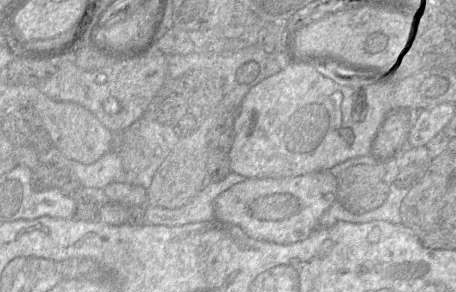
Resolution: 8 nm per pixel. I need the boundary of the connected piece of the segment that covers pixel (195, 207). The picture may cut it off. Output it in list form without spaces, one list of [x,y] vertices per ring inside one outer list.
[[[230,171],[222,180],[210,181],[190,202],[180,208],[167,209],[145,205],[145,223],[164,226],[181,226],[215,219],[216,198],[233,185],[245,180],[240,174]]]

